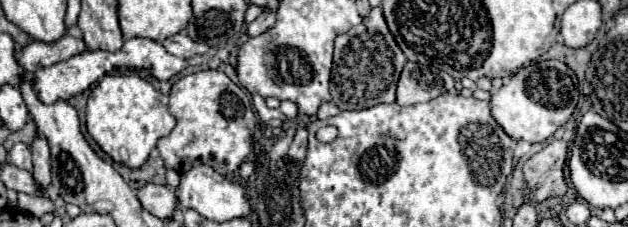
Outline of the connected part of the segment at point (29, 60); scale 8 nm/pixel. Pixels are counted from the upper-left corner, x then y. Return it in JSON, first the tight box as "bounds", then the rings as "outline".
{"bounds":[17,35,87,73],"outline":[[[65,35],[65,37],[51,41],[51,43],[31,41],[25,49],[17,51],[17,61],[27,73],[31,73],[31,71],[37,71],[39,67],[49,67],[51,63],[71,59],[73,55],[83,53],[85,49],[87,47],[85,47],[83,39]]]}

